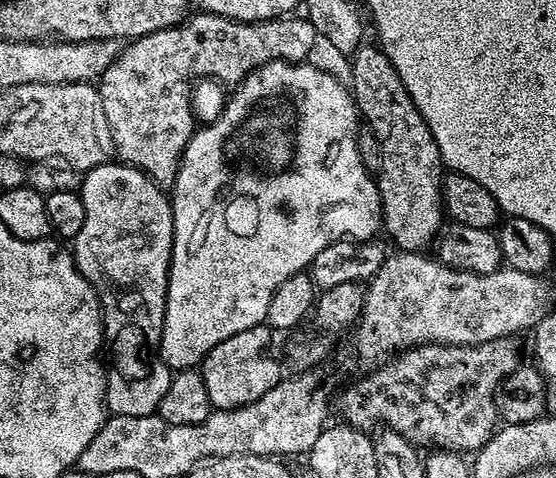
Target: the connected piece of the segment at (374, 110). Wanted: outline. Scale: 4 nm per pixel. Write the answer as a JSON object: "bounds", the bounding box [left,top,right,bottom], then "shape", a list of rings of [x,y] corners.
{"bounds":[349,43,445,253],"shape":[[[363,43],[350,58],[352,67],[352,81],[349,86],[355,104],[365,118],[366,128],[375,135],[379,143],[379,167],[377,170],[377,184],[379,187],[379,201],[383,205],[382,228],[396,241],[400,250],[418,253],[426,250],[426,245],[438,238],[445,225],[445,210],[443,208],[443,174],[445,172],[443,158],[439,156],[439,148],[409,91],[405,91],[405,83],[401,83],[401,75],[389,63],[382,48],[378,44]]]}

